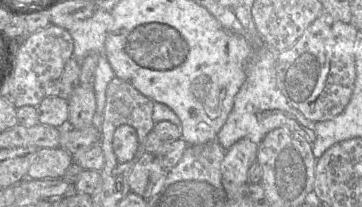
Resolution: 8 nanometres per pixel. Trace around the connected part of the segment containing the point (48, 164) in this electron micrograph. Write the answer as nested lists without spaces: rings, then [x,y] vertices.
[[[61,147],[41,148],[28,169],[27,178],[33,180],[63,178],[72,163],[72,154]]]

